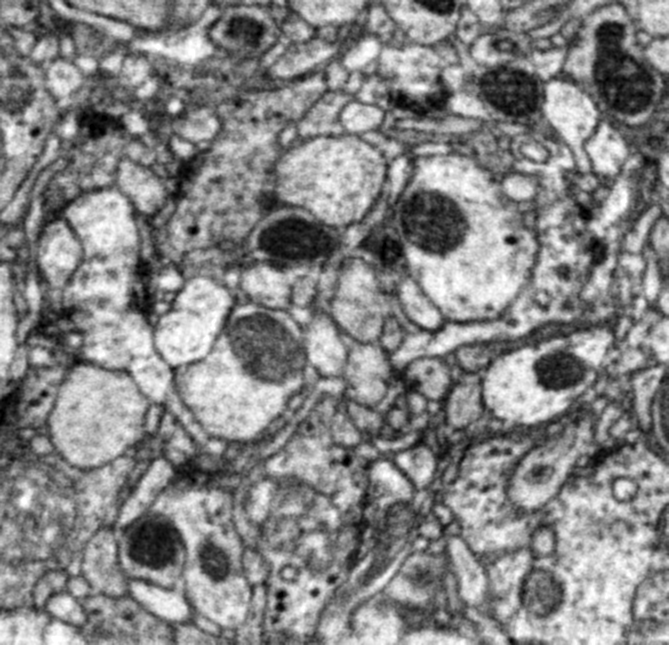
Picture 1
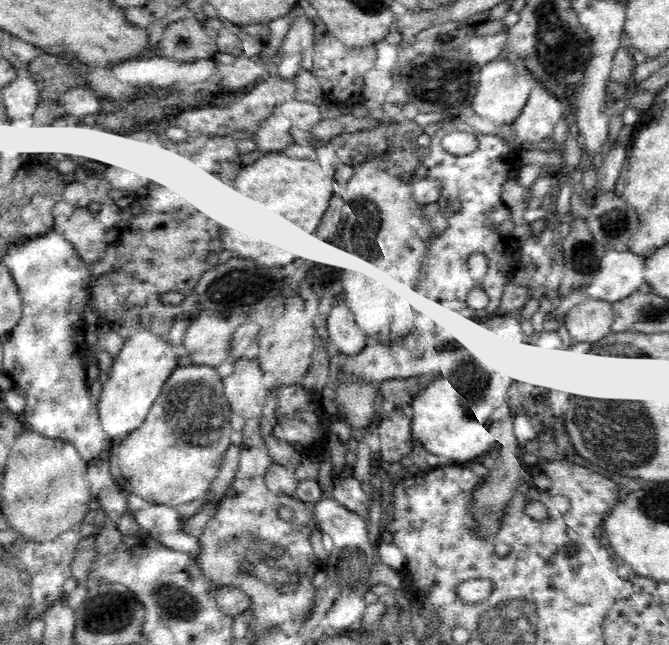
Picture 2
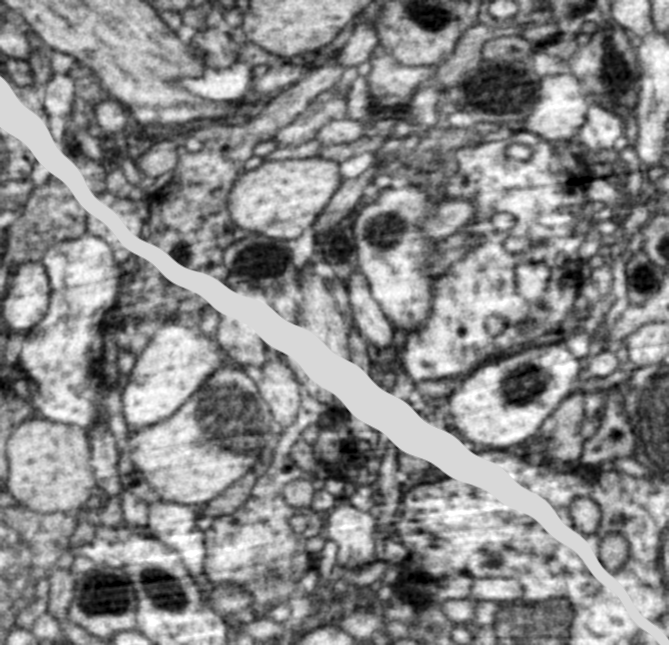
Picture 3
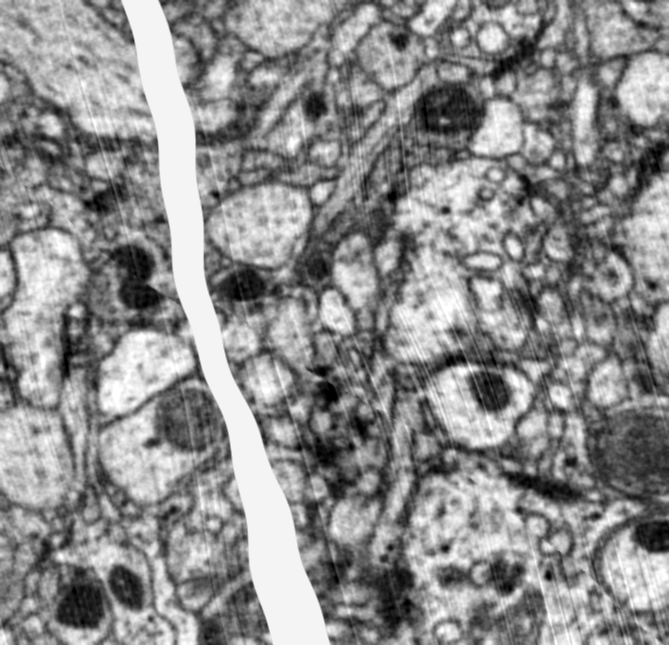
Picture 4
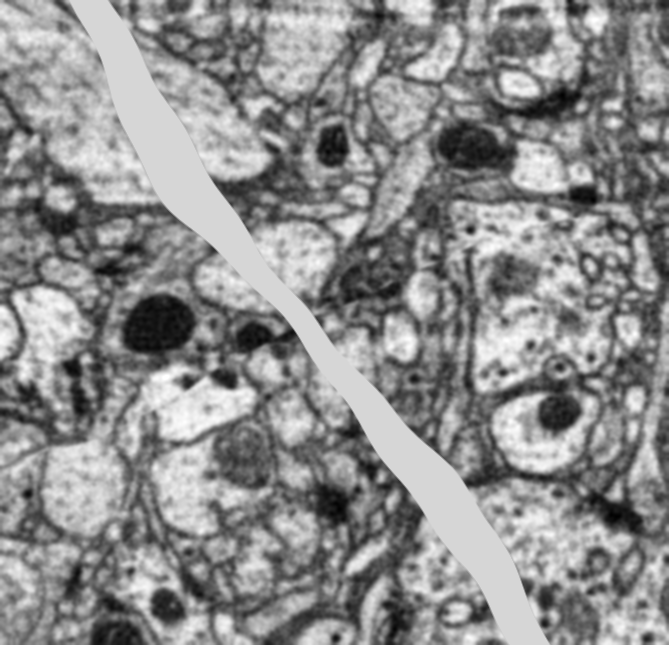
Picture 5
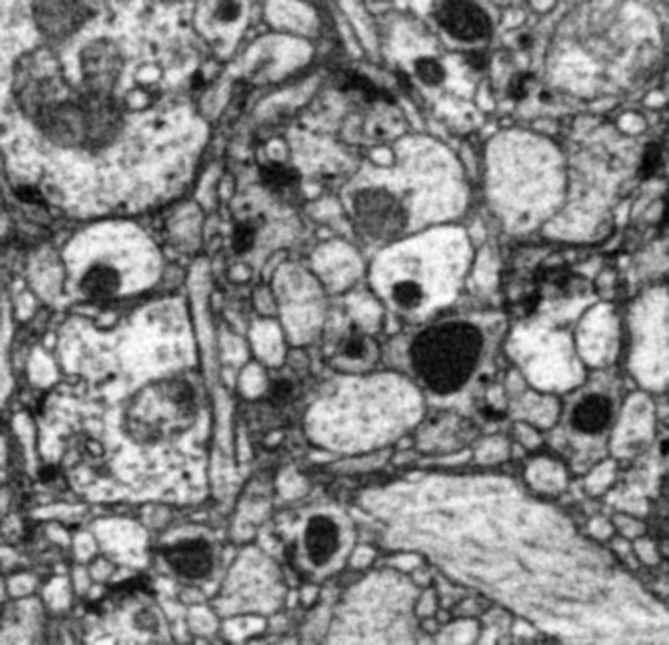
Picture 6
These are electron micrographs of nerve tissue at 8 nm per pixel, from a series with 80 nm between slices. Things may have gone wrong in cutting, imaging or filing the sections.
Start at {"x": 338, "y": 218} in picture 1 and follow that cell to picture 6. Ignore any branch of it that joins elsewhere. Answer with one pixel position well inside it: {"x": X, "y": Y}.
{"x": 357, "y": 413}

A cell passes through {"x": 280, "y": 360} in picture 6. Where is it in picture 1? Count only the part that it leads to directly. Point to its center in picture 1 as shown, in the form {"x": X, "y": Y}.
{"x": 420, "y": 310}

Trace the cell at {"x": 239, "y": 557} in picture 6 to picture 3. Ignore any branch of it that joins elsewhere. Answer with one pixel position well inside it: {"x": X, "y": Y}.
{"x": 423, "y": 32}

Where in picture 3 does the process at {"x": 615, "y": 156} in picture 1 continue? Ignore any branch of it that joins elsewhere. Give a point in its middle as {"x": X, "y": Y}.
{"x": 601, "y": 130}

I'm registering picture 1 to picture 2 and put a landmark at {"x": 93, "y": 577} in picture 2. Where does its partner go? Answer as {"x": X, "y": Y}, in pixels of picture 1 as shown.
{"x": 140, "y": 504}

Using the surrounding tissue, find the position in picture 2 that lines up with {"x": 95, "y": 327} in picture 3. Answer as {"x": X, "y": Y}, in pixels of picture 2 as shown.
{"x": 71, "y": 327}

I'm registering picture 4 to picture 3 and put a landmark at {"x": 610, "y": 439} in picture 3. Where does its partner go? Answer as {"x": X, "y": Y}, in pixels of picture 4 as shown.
{"x": 563, "y": 466}

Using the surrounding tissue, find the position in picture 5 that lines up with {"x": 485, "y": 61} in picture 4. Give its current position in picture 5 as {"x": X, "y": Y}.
{"x": 510, "y": 104}

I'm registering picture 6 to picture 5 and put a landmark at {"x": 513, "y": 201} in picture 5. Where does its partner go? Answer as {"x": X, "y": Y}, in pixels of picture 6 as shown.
{"x": 140, "y": 500}

